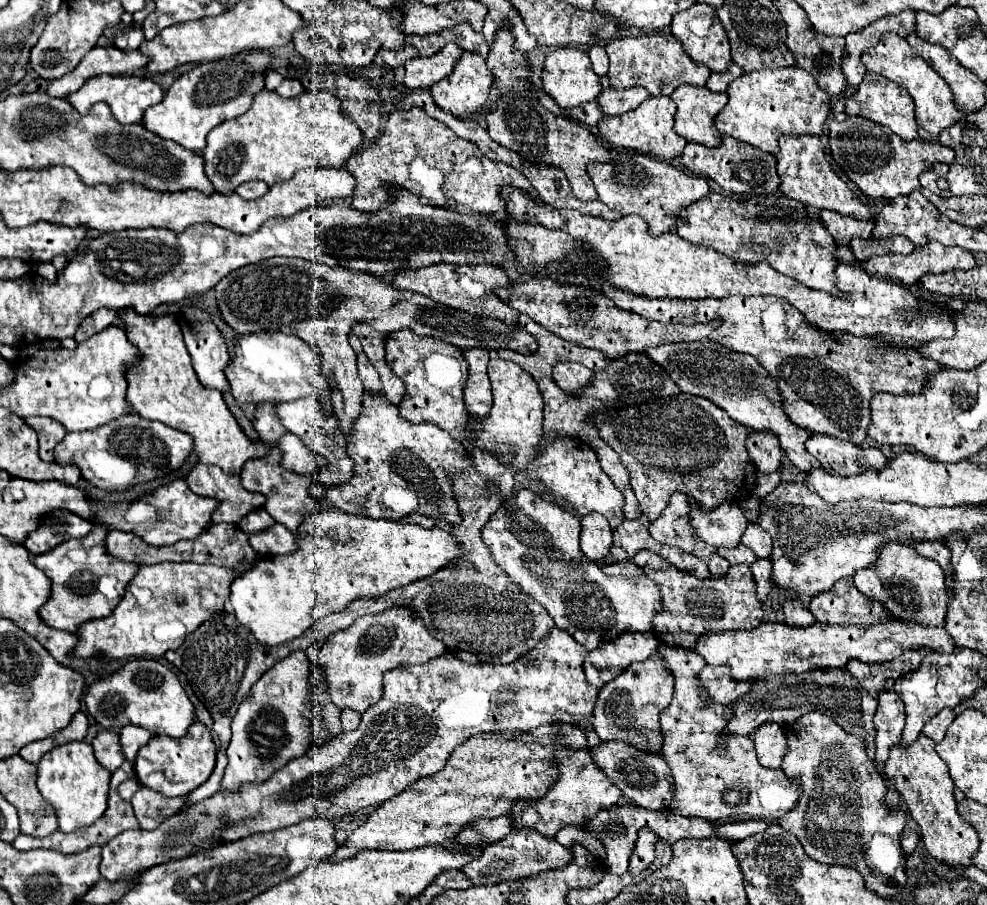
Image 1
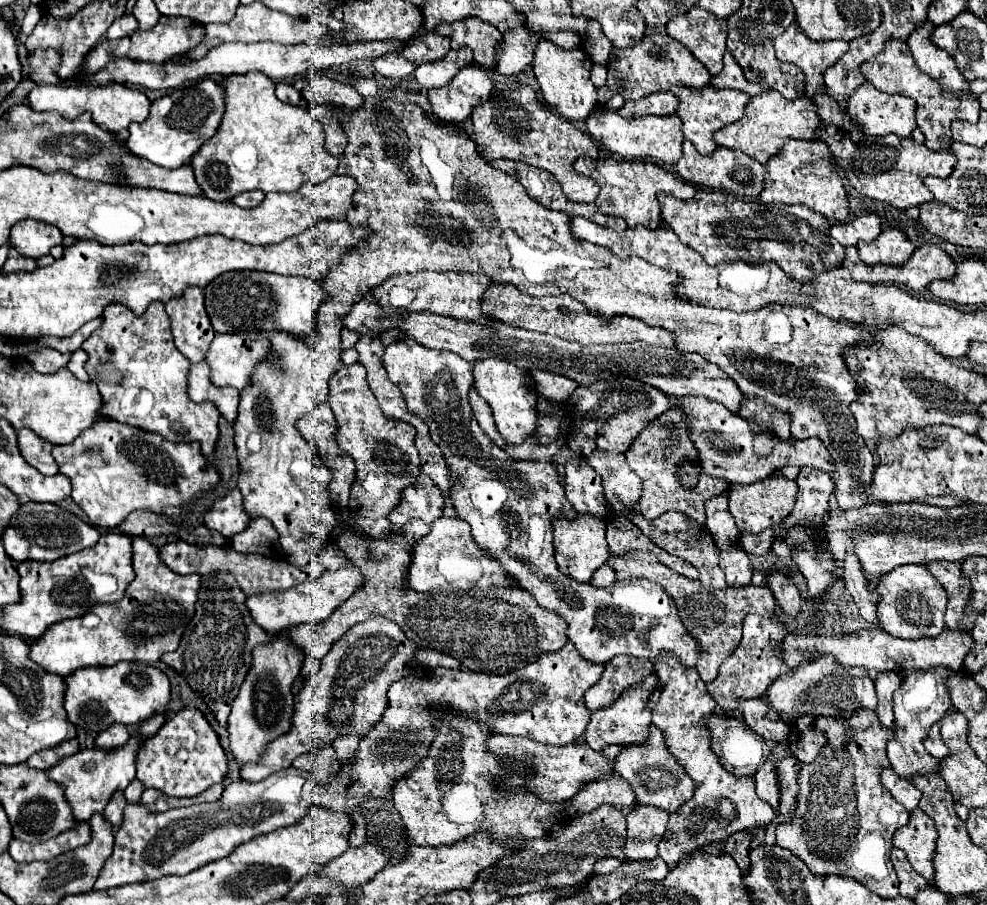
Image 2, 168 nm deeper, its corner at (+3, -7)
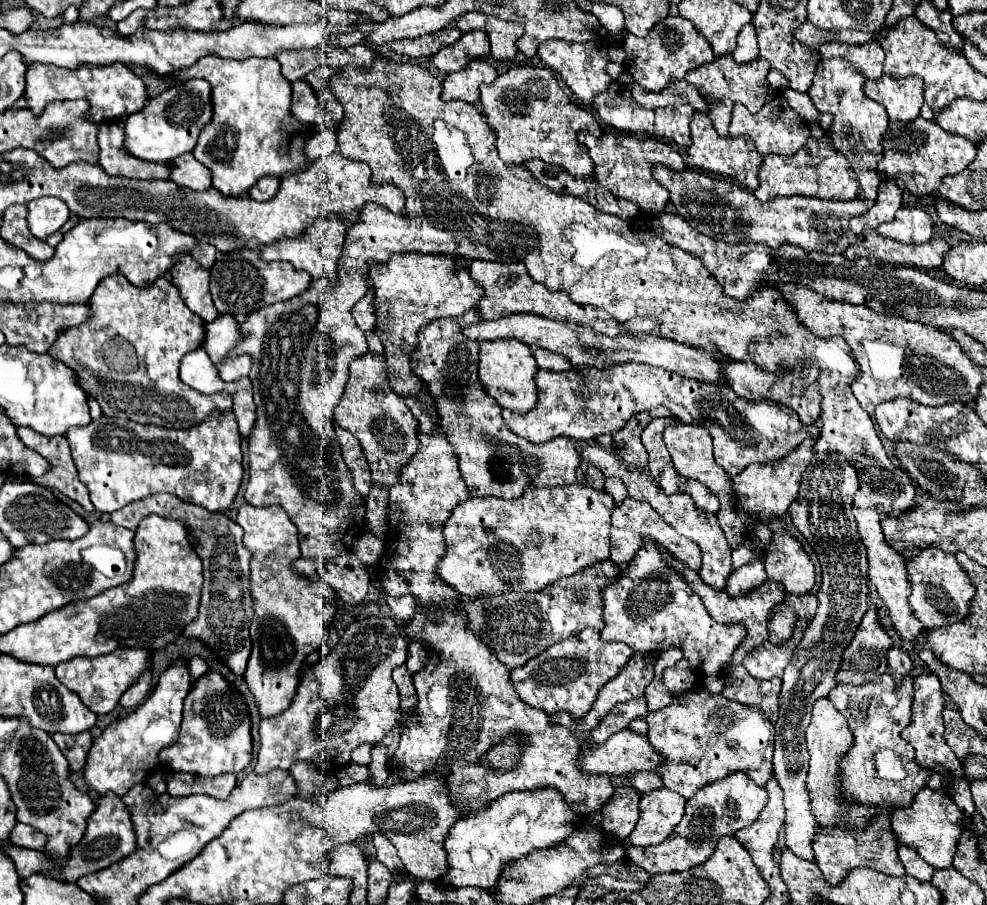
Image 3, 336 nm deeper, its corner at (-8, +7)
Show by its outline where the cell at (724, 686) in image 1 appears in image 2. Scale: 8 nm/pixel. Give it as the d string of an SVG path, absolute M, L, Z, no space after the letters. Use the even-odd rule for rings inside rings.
M749 614L743 622L743 638L739 646L731 652L731 656L721 664L719 674L713 682L707 684L709 694L715 698L715 702L725 710L737 710L741 700L759 698L765 694L769 682L781 674L781 654L773 654L765 642L773 638L775 642L781 642L781 634L787 634L787 626L781 624L777 618L761 618L757 614Z

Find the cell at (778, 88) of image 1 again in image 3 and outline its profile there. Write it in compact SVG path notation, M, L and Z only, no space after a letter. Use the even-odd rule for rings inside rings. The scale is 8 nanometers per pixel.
M782 96L774 98L772 102L768 102L760 112L750 113L747 108L741 104L734 106L731 123L730 136L750 136L760 152L760 156L770 156L770 154L778 154L778 156L794 156L810 138L810 128L808 124L786 104L786 100Z

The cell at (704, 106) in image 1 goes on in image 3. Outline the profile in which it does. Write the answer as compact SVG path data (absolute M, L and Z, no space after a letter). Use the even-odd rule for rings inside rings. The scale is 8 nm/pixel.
M722 54L716 56L714 62L710 62L708 66L700 66L692 72L688 72L686 80L696 86L700 90L700 94L708 100L708 116L714 122L714 128L720 132L720 136L728 134L728 126L730 126L730 116L732 116L732 106L734 102L744 104L750 112L758 112L766 102L776 98L776 90L768 84L766 76L770 72L770 64L762 58L750 60L748 64L738 64L732 54Z

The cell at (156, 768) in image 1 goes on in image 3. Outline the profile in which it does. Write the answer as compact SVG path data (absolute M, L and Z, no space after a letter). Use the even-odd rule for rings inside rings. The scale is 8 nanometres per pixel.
M218 672L200 676L186 700L180 738L160 752L160 762L172 772L190 772L200 776L216 776L224 772L242 772L252 760L252 722L240 692Z

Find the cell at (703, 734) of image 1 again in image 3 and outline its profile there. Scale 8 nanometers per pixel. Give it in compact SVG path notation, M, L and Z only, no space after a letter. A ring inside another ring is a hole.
M734 772L732 776L726 776L724 780L716 780L704 788L700 788L700 792L696 792L696 796L692 796L686 802L686 812L684 818L680 820L680 824L672 830L672 834L656 844L656 846L628 846L626 854L628 858L644 868L650 876L654 874L662 874L662 872L684 872L690 870L698 864L704 864L714 848L718 838L722 836L730 836L750 824L754 824L758 820L758 814L762 812L762 808L768 802L768 794L764 788L756 786L752 780L748 780L748 776L744 776L744 772Z

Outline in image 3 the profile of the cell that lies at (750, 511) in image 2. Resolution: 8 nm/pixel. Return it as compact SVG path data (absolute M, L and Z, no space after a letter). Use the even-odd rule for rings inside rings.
M808 438L804 440L798 448L794 448L788 456L784 456L782 460L770 462L770 464L750 464L746 466L732 482L734 482L734 492L738 496L740 506L744 508L744 512L748 512L750 516L756 516L756 520L764 522L766 520L774 520L786 514L786 510L790 508L790 504L796 500L796 492L800 486L800 478L802 472L806 470L806 466L810 464L812 458L812 450L814 450L816 438Z

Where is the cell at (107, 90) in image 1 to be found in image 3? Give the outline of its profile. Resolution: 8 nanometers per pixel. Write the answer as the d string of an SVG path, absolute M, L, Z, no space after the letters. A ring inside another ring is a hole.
M28 64L26 70L26 94L24 94L28 108L40 116L48 102L56 100L88 100L90 110L88 118L94 124L102 124L102 120L124 118L134 112L140 112L148 100L146 88L142 80L124 64L110 64L110 66L96 66L96 64L82 64L76 70L46 66L46 64Z

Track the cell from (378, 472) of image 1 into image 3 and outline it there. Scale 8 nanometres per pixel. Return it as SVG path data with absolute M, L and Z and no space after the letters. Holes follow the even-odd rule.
M364 354L350 364L350 378L340 404L334 408L334 422L348 430L362 446L372 470L372 482L390 488L404 466L418 450L418 420L412 416L400 396L388 388L386 358Z

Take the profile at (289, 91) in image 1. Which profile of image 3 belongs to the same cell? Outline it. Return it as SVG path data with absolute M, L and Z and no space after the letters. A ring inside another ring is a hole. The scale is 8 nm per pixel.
M298 80L292 84L292 116L304 124L304 126L314 126L316 116L320 114L320 100L316 100L316 94L312 88L308 88L308 82Z

